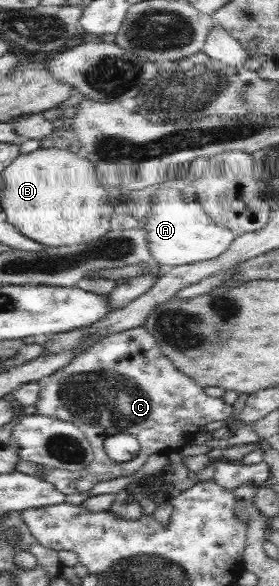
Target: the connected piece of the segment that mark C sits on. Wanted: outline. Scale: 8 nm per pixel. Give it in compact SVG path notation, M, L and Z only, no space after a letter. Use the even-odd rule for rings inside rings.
M143 326L105 335L87 349L80 351L52 374L41 378L37 383L39 393L34 404L35 412L42 416L56 417L75 424L89 440L95 452L92 464L88 464L86 468L79 471L42 466L35 472L40 480L52 484L58 492L64 495L86 492L102 480L133 475L136 470L142 468L152 454L161 452L168 455L172 448L182 450L191 443L193 437L202 428L204 429L208 422L229 419L232 412L232 406L224 403L220 397L209 397L203 388L176 369L170 360L161 353L157 341L149 332L146 332ZM116 434L129 434L136 437L139 459L126 462L112 460L112 457L106 453L104 442L106 442L106 437L116 436Z

